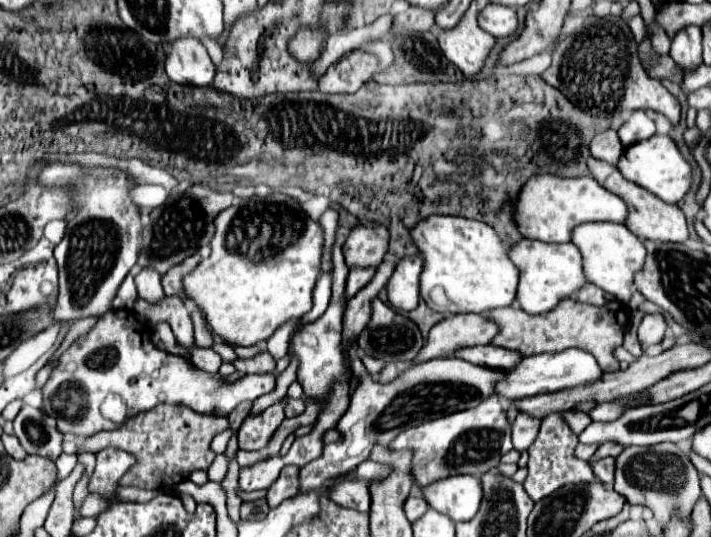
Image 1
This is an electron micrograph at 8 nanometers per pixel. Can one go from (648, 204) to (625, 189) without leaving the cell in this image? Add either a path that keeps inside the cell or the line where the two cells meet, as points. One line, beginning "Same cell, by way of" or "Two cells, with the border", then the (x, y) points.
Same cell, by way of (636, 201)

